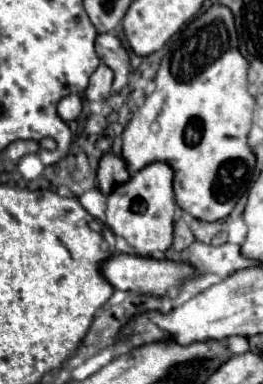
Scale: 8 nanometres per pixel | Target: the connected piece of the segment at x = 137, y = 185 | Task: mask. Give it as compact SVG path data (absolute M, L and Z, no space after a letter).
M155 161L131 175L129 181L119 183L107 195L107 225L115 235L121 235L137 253L149 255L157 249L169 249L173 243L173 215L177 203L173 197L173 169Z

